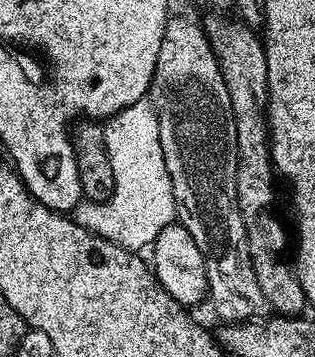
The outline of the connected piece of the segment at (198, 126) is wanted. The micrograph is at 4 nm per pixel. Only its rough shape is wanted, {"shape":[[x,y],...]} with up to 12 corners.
{"shape":[[164,28],[148,91],[177,221],[223,323],[267,313],[206,31]]}

